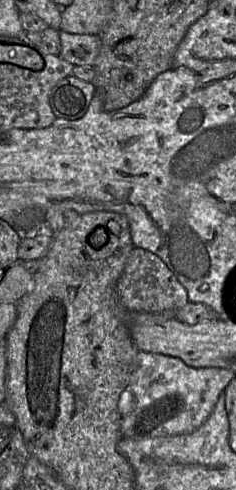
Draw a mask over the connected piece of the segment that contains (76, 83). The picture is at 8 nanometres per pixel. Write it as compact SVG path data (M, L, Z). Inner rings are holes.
M71 74L53 87L49 102L57 118L75 120L85 115L95 93L96 87L92 82Z

